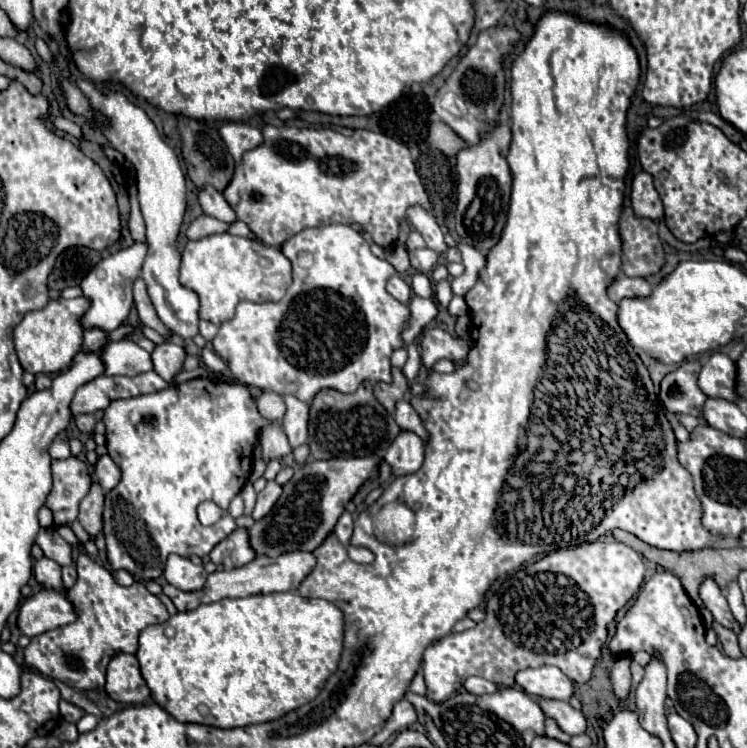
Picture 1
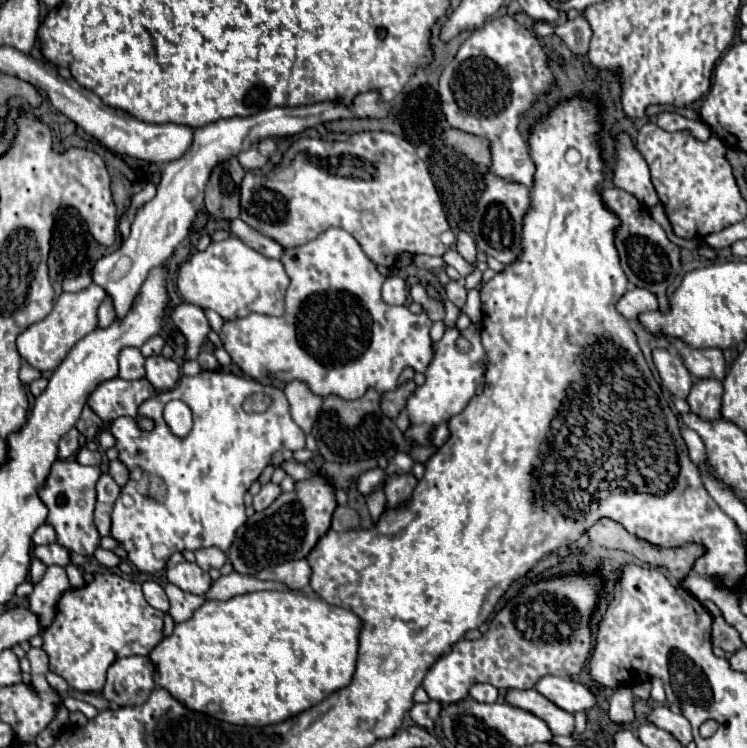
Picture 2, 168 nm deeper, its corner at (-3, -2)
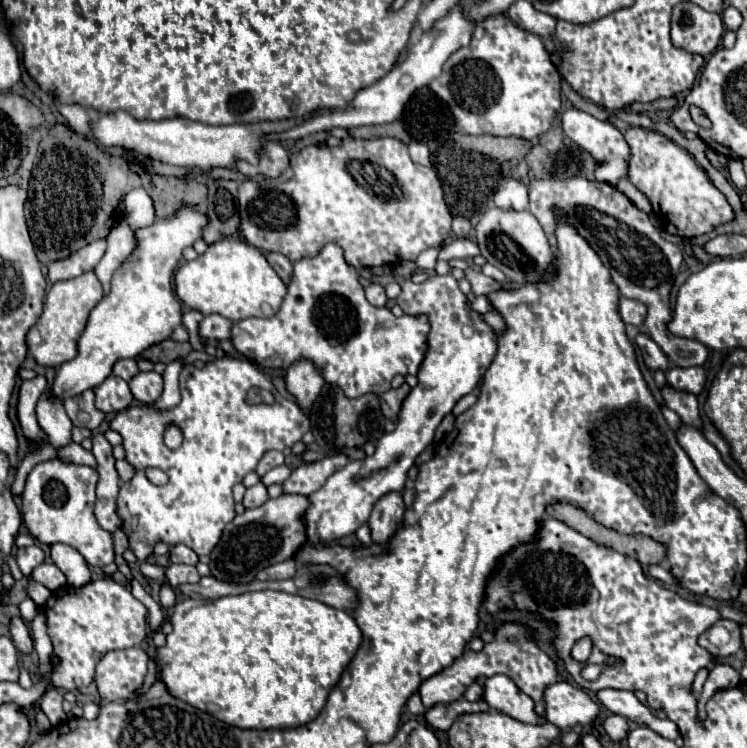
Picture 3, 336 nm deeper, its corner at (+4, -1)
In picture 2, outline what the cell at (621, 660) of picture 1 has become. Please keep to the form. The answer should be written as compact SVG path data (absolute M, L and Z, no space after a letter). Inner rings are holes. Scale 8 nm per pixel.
M621 686L615 690L611 698L611 708L609 708L609 718L611 722L619 726L627 726L633 722L633 692L627 686Z

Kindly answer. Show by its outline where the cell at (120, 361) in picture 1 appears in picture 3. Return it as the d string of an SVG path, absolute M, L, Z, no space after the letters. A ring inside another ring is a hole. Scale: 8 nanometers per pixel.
M120 359L120 361L116 361L116 365L112 369L112 375L120 377L124 381L130 381L138 371L140 369L138 369L138 365L136 365L134 359Z

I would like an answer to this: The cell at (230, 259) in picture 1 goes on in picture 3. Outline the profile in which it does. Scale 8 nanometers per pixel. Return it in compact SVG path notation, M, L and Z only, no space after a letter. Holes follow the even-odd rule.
M234 237L218 239L204 255L198 255L194 261L184 261L174 275L174 285L178 299L186 307L198 309L204 315L218 313L230 321L246 317L272 317L286 295L284 281L268 265L264 253Z

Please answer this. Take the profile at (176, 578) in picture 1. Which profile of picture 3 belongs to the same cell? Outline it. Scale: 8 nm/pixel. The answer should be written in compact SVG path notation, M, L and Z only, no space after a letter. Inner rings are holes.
M170 565L166 569L166 581L170 583L170 587L178 587L184 583L198 583L200 575L192 565Z

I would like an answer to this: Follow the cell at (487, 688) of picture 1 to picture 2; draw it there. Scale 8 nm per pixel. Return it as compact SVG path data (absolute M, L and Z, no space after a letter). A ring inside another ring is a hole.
M475 684L469 692L477 702L495 702L497 700L497 690L491 686L491 684Z

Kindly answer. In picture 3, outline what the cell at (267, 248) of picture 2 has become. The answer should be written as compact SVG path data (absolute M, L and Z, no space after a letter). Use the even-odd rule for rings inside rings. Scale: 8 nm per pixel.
M272 251L266 253L266 261L276 269L276 273L284 279L284 283L288 283L290 273L292 273L292 263L290 263L284 255L280 255L280 253L272 253Z

